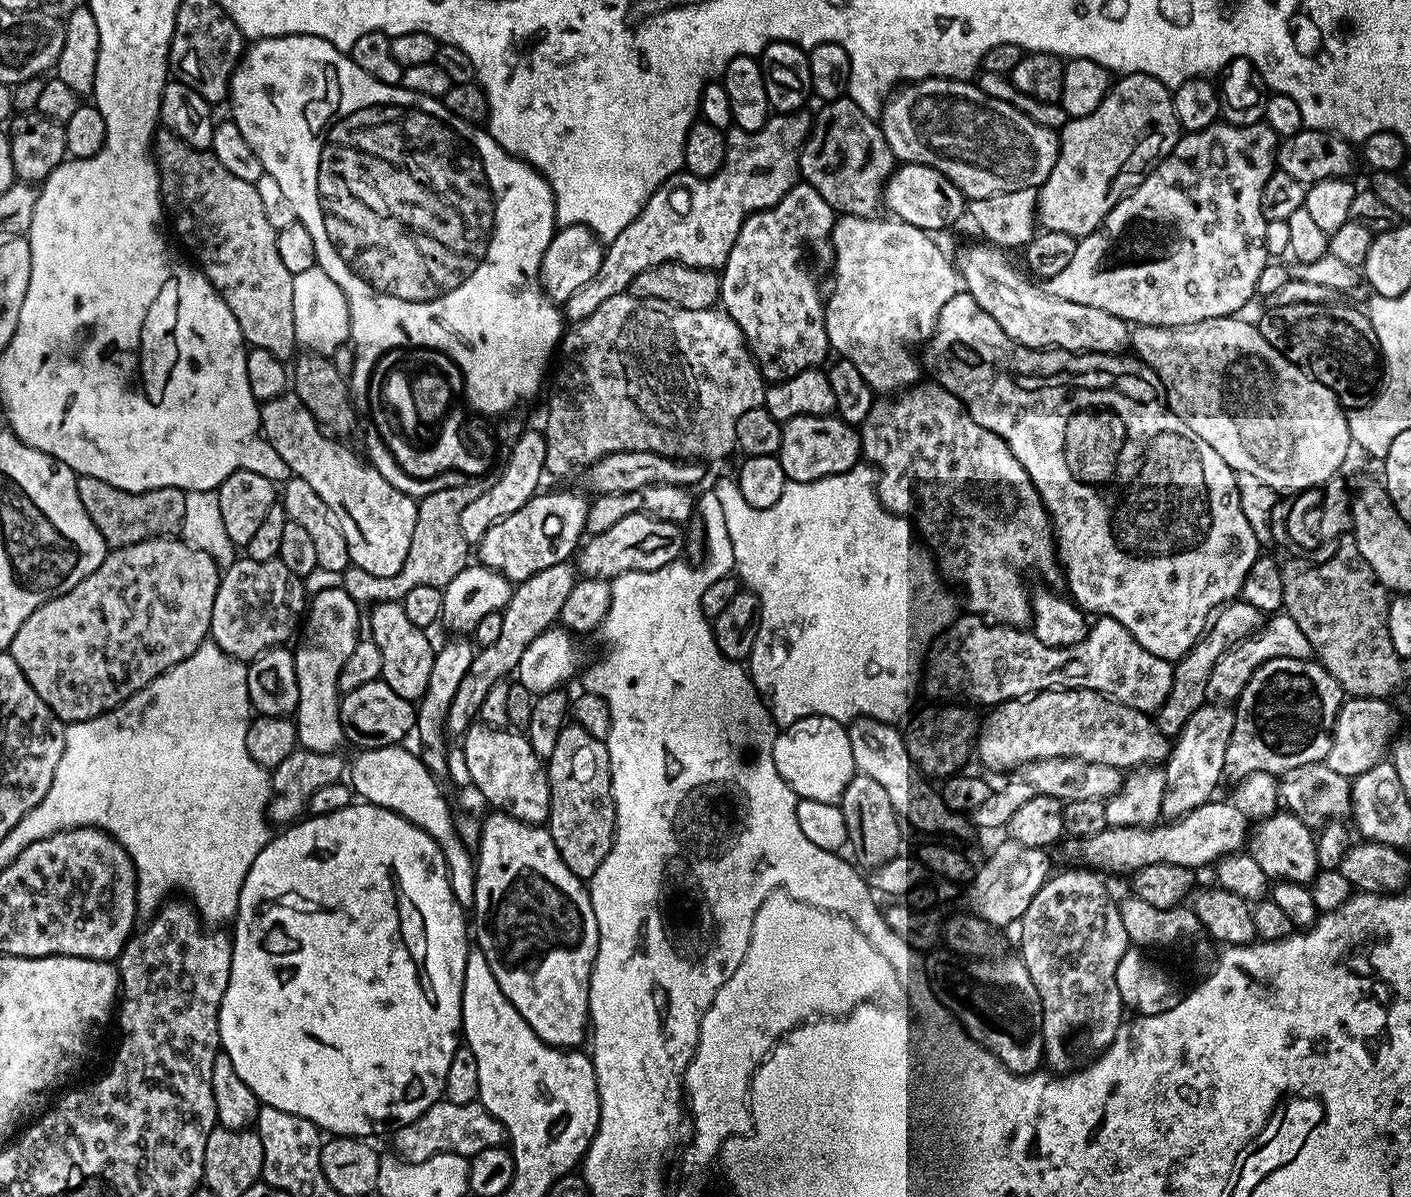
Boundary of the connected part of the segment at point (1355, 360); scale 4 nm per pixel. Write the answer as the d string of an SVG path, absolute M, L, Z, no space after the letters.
M1340 302L1322 305L1279 306L1278 309L1267 309L1265 316L1258 320L1262 338L1274 346L1287 360L1294 362L1303 372L1308 373L1322 386L1326 386L1339 398L1345 409L1366 406L1371 403L1374 393L1381 381L1380 345L1370 326L1367 315L1356 308L1347 308Z

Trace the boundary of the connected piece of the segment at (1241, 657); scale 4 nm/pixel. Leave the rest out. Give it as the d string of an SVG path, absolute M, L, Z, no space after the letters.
M1286 614L1273 615L1259 632L1241 640L1226 654L1222 654L1222 658L1218 658L1218 662L1214 662L1214 670L1210 670L1208 679L1208 700L1212 702L1239 700L1242 690L1246 686L1246 682L1250 682L1254 670L1258 670L1258 666L1270 662L1270 658L1302 658L1306 660L1312 655L1310 642L1306 638L1306 634L1302 634L1298 622L1294 622L1294 618L1290 618Z

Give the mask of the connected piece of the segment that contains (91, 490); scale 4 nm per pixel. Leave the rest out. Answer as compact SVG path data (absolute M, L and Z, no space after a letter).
M77 476L78 498L90 514L90 522L98 526L98 534L107 542L109 549L125 548L143 540L153 540L156 536L172 536L179 533L182 514L186 510L186 498L181 488L159 488L145 492L118 490L102 478Z

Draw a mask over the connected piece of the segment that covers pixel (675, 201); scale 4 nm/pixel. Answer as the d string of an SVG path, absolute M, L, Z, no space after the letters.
M801 110L798 112L769 115L766 126L762 126L762 130L758 130L757 132L747 132L741 128L733 127L726 136L728 149L726 150L724 165L722 165L713 176L705 178L681 170L666 182L659 184L654 190L652 197L646 202L644 209L640 211L640 216L634 218L634 222L630 222L630 226L626 226L626 230L622 230L622 234L618 234L618 238L607 241L604 249L604 257L602 258L602 266L598 266L598 274L594 274L594 278L590 278L590 282L586 282L581 288L574 290L574 294L570 294L570 298L566 298L562 301L562 315L565 321L579 322L590 318L590 314L594 314L594 310L598 310L598 306L602 306L602 302L606 302L606 298L625 295L625 293L631 289L634 278L638 278L638 274L642 274L642 270L650 270L650 266L658 266L662 262L676 260L679 264L685 264L691 268L706 268L709 270L723 269L724 263L728 261L730 250L734 246L734 238L738 238L738 230L742 230L742 222L744 219L758 210L766 210L770 206L774 206L798 183L798 177L800 176L800 148L804 145L804 140L808 136L808 131L812 128L813 122L813 117L811 115L807 116L806 113L807 111Z

